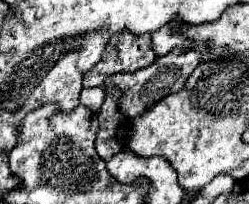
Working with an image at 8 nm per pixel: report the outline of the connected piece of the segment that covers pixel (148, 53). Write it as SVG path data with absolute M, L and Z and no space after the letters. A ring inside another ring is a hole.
M129 30L113 34L101 60L83 76L83 86L101 86L109 74L135 72L153 64L157 54L151 46L151 34L129 34Z

